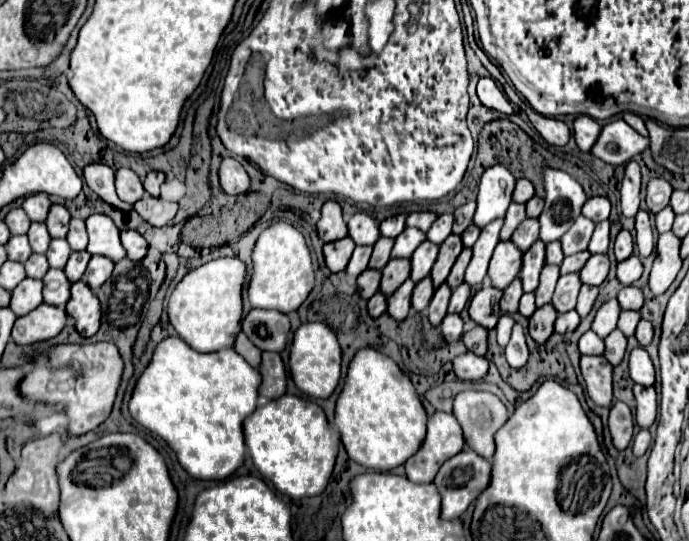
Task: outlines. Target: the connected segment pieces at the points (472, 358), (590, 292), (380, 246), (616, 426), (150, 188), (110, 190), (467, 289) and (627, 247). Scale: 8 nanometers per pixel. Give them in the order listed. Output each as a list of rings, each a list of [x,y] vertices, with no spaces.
[[[463,352],[453,360],[453,372],[459,380],[481,380],[489,370],[489,362],[473,352]]]
[[[587,284],[581,286],[579,300],[577,300],[577,308],[575,308],[581,318],[585,318],[591,312],[591,308],[593,308],[593,304],[597,300],[597,294],[599,294],[599,288],[597,286],[587,286]]]
[[[379,238],[377,244],[373,246],[373,256],[371,256],[369,268],[381,270],[391,260],[391,248],[393,248],[393,244],[395,244],[393,238]]]
[[[615,402],[609,412],[609,430],[613,436],[613,446],[617,450],[625,450],[633,440],[633,414],[625,402]]]
[[[149,172],[147,174],[147,178],[145,178],[145,182],[143,182],[143,186],[145,186],[145,190],[151,194],[151,196],[159,196],[159,186],[163,184],[163,180],[165,180],[165,176],[161,174],[161,172]]]
[[[89,164],[85,166],[85,182],[89,188],[107,204],[119,208],[119,210],[129,210],[131,206],[121,202],[119,196],[115,194],[115,170],[111,170],[105,164]]]
[[[463,282],[459,288],[453,290],[451,304],[449,304],[449,312],[451,312],[451,314],[453,314],[453,312],[461,312],[461,310],[465,308],[469,296],[471,296],[471,286],[469,286],[467,282]]]
[[[621,230],[617,240],[615,240],[615,258],[621,262],[621,260],[627,260],[631,254],[633,254],[631,232],[629,230]]]

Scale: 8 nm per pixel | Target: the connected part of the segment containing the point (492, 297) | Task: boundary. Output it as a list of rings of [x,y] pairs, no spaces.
[[[481,288],[469,306],[469,314],[471,318],[483,326],[483,328],[495,328],[499,318],[501,318],[501,308],[499,308],[499,300],[501,300],[503,292],[497,288]]]

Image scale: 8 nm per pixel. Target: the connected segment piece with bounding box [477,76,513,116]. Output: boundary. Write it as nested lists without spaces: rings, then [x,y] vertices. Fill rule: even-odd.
[[[479,78],[479,84],[477,84],[477,96],[479,100],[483,102],[483,106],[491,108],[491,110],[497,110],[505,116],[511,116],[513,114],[513,108],[511,108],[511,102],[509,98],[505,96],[505,92],[497,86],[497,82],[493,78]]]

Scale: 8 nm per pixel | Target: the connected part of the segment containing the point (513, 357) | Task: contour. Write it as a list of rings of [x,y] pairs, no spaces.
[[[515,324],[513,328],[513,336],[505,348],[505,356],[507,356],[507,362],[511,368],[523,368],[529,360],[529,348],[527,348],[527,342],[525,342],[525,332],[523,332],[523,326],[521,324]]]

